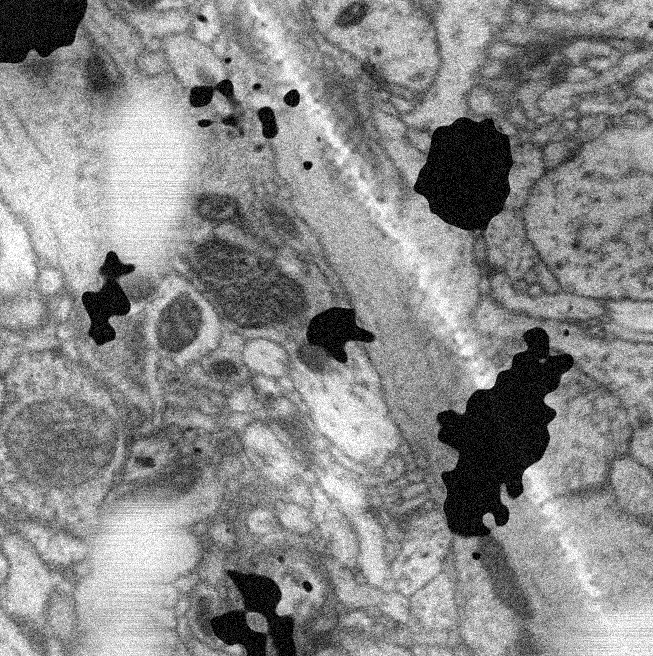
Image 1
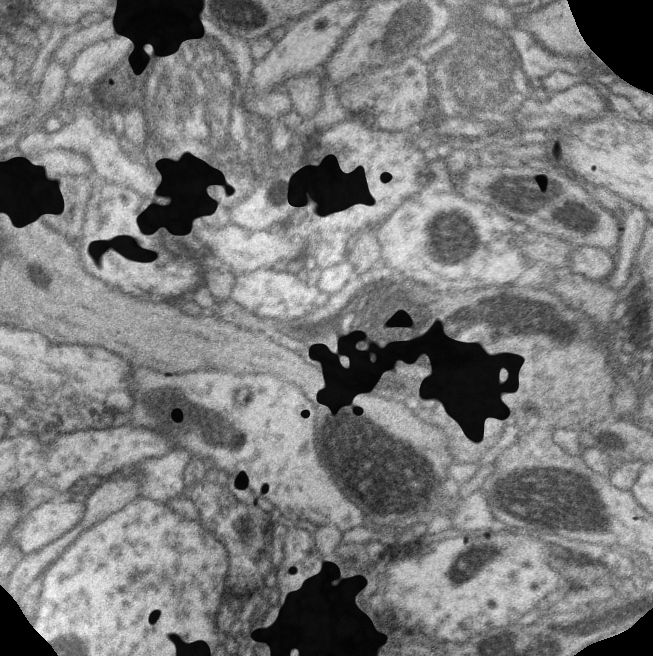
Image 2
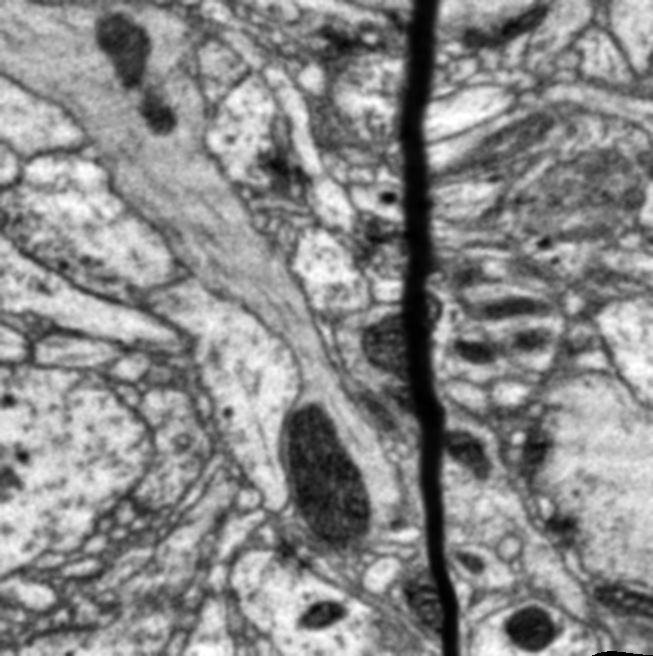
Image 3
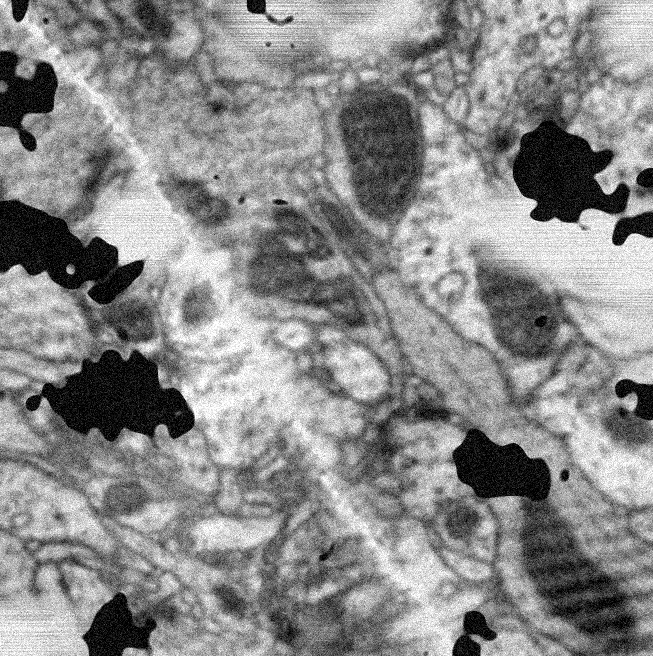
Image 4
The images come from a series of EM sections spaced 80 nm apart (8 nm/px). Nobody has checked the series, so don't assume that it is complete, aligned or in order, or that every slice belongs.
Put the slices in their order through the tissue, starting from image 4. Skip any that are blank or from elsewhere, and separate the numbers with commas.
4, 2, 3, 1

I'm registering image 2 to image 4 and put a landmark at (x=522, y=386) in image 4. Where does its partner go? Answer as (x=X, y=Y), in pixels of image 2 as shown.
(x=127, y=361)

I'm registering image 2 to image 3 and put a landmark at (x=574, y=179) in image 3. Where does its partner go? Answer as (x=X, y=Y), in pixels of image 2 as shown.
(x=468, y=58)

